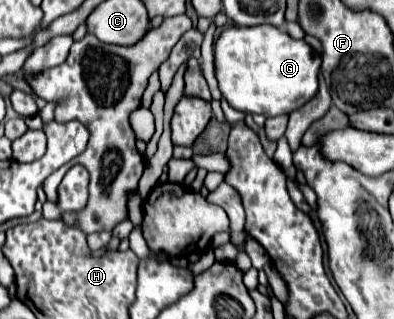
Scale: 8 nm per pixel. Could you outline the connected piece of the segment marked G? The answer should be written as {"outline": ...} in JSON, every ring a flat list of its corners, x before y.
{"outline":[[266,24,250,28,230,26,214,42,214,68,222,96,234,110,250,114,264,114,264,116,278,116,284,112,290,114,292,110,306,104,318,92,320,62,322,62,320,56,314,54,304,40,294,40,286,34,286,30]]}

